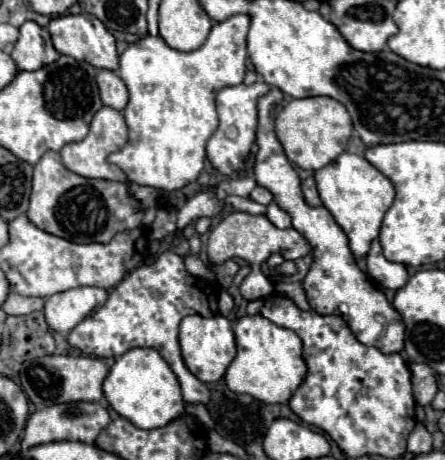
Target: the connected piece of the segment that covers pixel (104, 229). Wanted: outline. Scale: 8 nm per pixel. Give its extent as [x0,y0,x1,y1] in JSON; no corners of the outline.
[27,151,143,243]

